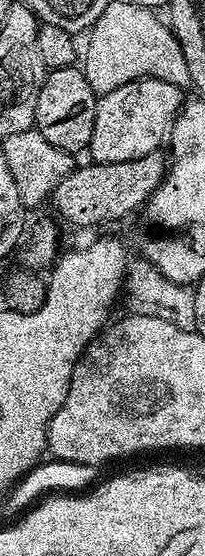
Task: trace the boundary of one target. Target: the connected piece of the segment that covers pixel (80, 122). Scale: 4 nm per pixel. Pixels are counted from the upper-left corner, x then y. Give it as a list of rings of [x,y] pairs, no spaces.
[[[78,67],[53,68],[47,73],[37,98],[34,127],[38,128],[53,146],[72,154],[86,149],[93,134],[97,95]]]

